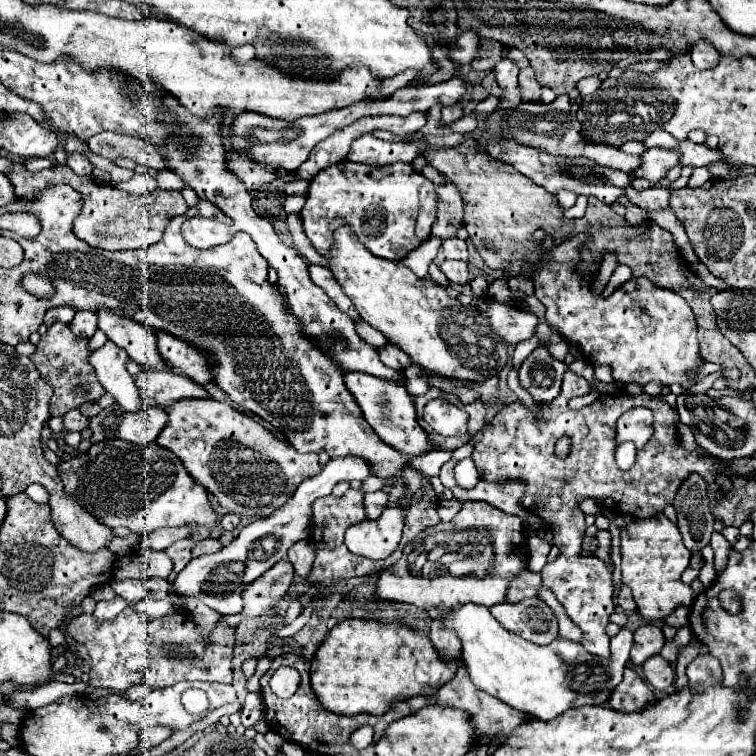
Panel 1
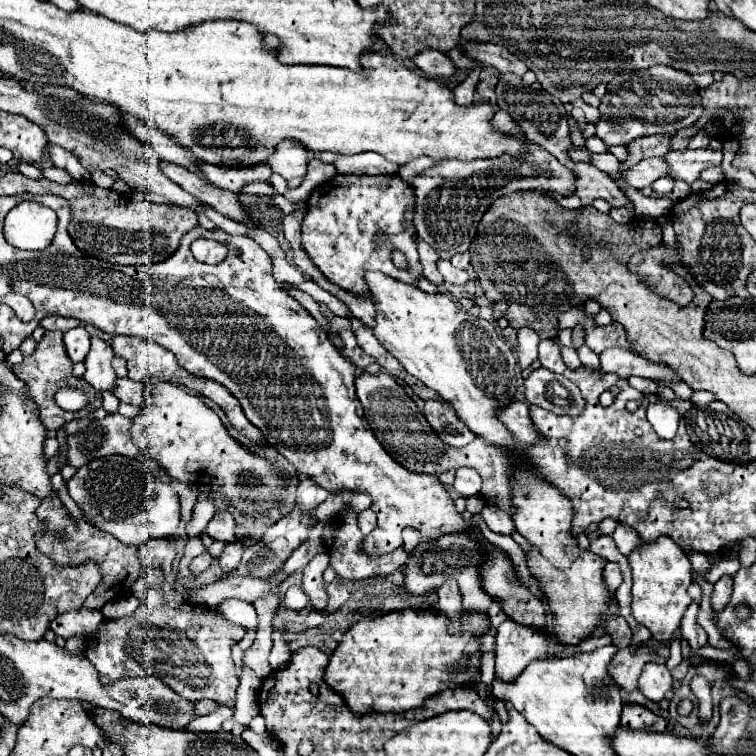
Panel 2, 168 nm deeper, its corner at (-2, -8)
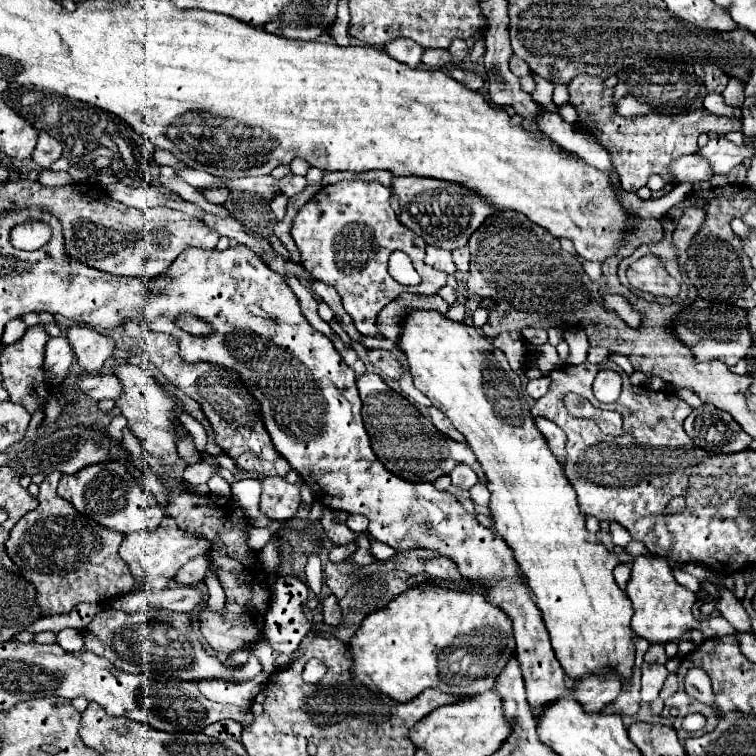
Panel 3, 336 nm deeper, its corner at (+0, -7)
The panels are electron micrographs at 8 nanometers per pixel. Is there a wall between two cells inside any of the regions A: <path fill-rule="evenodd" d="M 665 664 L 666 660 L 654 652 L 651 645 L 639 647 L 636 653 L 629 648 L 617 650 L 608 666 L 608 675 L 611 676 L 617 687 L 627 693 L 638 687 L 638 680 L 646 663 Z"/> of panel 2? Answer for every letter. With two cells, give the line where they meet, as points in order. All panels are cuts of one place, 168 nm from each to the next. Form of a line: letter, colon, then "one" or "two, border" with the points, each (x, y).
A: one

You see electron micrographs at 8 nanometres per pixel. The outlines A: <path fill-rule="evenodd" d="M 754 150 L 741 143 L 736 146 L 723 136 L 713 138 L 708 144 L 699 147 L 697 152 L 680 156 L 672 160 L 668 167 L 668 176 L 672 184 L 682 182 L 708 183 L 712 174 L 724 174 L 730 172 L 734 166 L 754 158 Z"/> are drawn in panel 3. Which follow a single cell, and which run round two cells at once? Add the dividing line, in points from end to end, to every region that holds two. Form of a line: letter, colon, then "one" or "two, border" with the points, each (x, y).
A: two, border (693, 154), (701, 156), (709, 164), (712, 173)

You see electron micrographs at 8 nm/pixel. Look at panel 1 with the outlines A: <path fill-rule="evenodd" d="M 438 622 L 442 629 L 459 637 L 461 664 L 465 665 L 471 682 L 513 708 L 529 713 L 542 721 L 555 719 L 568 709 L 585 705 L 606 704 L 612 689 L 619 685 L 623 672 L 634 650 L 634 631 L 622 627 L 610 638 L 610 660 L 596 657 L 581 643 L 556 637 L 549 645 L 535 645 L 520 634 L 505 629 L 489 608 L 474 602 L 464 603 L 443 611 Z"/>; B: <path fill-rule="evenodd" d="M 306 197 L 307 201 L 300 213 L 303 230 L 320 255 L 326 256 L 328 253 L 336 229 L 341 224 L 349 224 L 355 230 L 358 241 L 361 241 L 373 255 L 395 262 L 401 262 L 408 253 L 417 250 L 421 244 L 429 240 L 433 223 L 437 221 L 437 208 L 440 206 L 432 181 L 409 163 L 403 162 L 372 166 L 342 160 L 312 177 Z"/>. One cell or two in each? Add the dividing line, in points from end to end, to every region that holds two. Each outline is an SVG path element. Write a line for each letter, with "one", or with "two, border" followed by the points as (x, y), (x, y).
A: one
B: one

